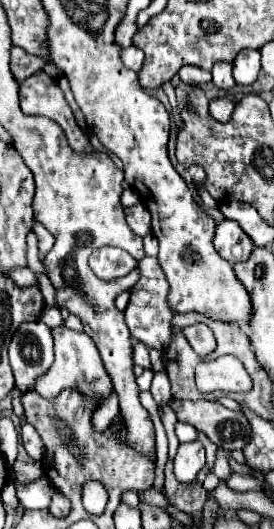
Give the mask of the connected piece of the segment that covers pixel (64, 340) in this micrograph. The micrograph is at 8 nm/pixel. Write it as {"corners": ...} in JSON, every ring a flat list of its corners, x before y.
{"corners":[[53,328,53,340,55,340,55,362,51,364,49,372,45,376,37,378,35,392,43,398,51,400,57,398,63,388,77,388,79,392,93,396,93,400,105,400,111,394,111,378,103,368,101,356,93,344,93,340,87,334,79,334,69,328]]}

